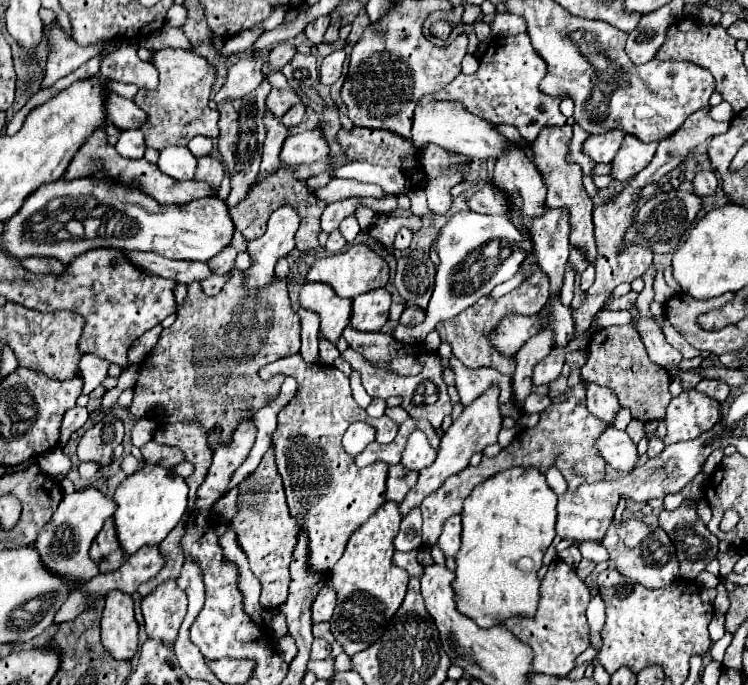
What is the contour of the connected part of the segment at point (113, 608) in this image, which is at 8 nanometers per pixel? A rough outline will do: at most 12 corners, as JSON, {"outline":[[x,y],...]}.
{"outline":[[110,591],[102,645],[116,659],[138,651],[138,623],[128,593]]}

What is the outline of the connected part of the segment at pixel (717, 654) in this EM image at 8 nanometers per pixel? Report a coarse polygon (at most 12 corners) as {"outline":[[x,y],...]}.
{"outline":[[726,633],[710,647],[714,661],[722,663],[732,635]]}

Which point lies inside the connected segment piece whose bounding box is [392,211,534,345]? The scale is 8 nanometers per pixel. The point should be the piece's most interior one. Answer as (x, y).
(464, 275)

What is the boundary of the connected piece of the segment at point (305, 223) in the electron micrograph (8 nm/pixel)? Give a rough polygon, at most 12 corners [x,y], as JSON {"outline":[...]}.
{"outline":[[292,165],[256,183],[230,207],[246,239],[266,231],[270,213],[292,205],[300,217],[296,249],[318,247],[326,203],[292,177]]}

